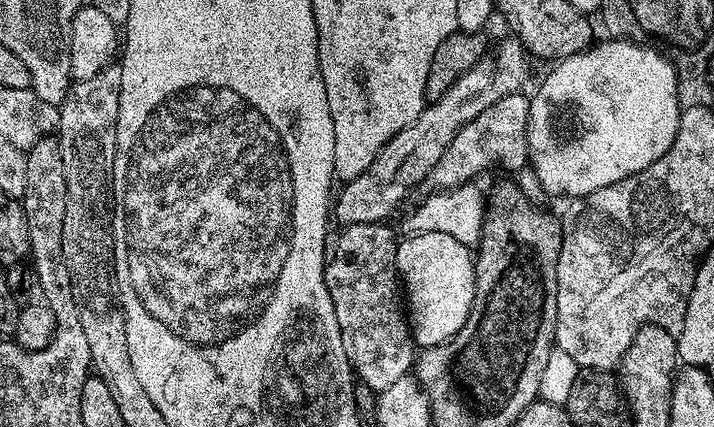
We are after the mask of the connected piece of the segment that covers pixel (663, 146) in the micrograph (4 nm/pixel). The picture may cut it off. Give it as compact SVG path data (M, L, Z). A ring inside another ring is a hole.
M619 38L605 41L605 44L597 43L565 60L555 61L544 81L537 86L536 93L531 93L530 169L537 182L552 196L575 198L594 194L594 190L602 190L602 186L614 186L614 182L622 182L622 178L630 178L658 162L658 158L670 150L678 134L681 85L672 61L646 44Z

